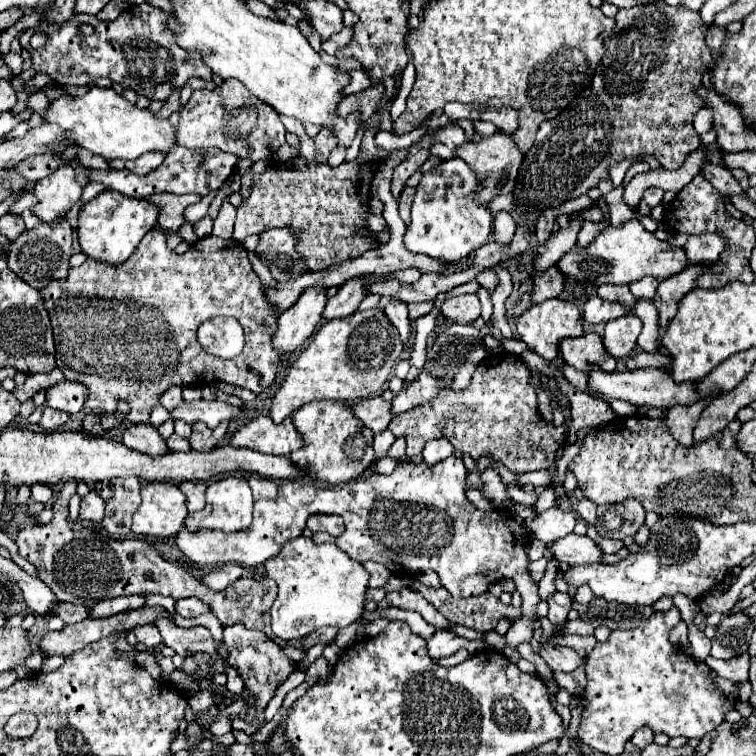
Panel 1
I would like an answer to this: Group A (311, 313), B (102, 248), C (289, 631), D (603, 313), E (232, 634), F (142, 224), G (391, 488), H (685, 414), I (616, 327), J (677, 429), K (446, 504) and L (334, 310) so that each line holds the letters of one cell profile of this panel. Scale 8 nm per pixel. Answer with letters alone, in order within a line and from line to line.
A
B F
C
D
E
G K
H J
I
L

